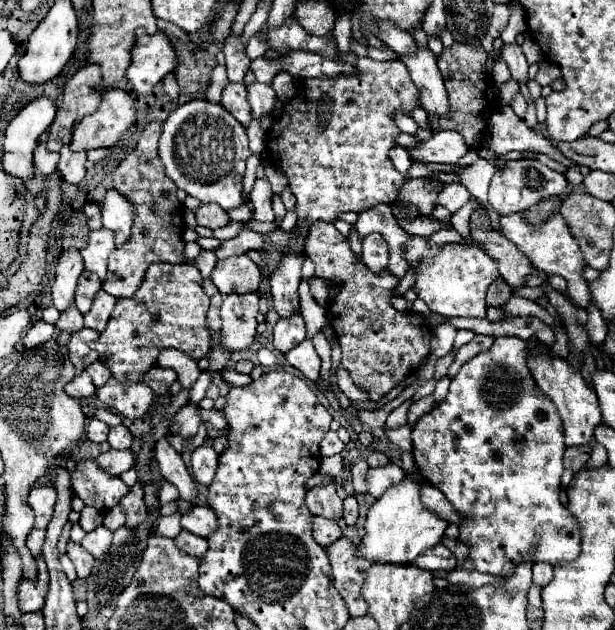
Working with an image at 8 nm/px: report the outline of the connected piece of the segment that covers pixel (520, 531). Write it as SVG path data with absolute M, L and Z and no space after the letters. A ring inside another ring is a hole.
M496 337L494 345L488 351L478 353L476 357L472 357L468 363L464 363L460 367L458 375L450 383L450 393L446 395L446 399L440 401L438 405L434 405L434 409L428 411L426 415L422 415L418 419L418 423L412 427L412 455L414 455L414 461L418 465L422 479L426 479L430 485L440 489L444 493L444 497L452 503L456 513L462 517L462 521L458 525L458 529L460 529L458 541L462 541L470 549L468 561L472 561L474 567L482 573L494 573L494 575L502 575L502 577L512 577L512 571L520 563L524 563L524 559L532 559L532 563L548 561L548 563L556 565L562 561L572 561L572 559L576 559L576 555L580 555L580 531L576 531L576 521L572 519L572 513L568 511L568 507L560 503L560 479L564 473L562 455L566 449L564 435L562 435L562 423L560 423L554 403L536 387L532 373L526 365L528 357L534 351L536 349L532 349L530 341L526 341L526 339Z

